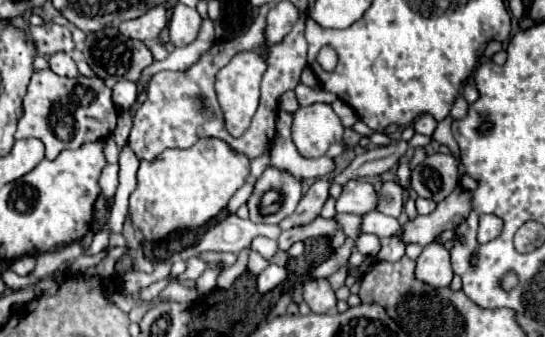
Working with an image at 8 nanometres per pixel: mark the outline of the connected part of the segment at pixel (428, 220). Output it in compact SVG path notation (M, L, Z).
M459 183L449 199L441 201L433 213L419 215L403 225L403 241L427 245L435 241L439 233L459 227L471 213L471 199L471 191Z

